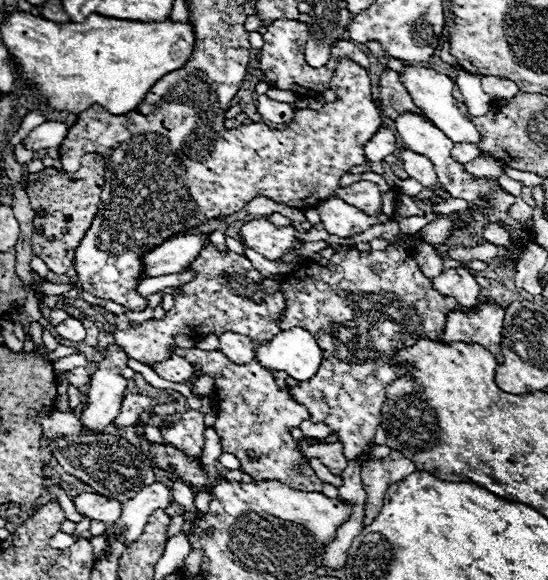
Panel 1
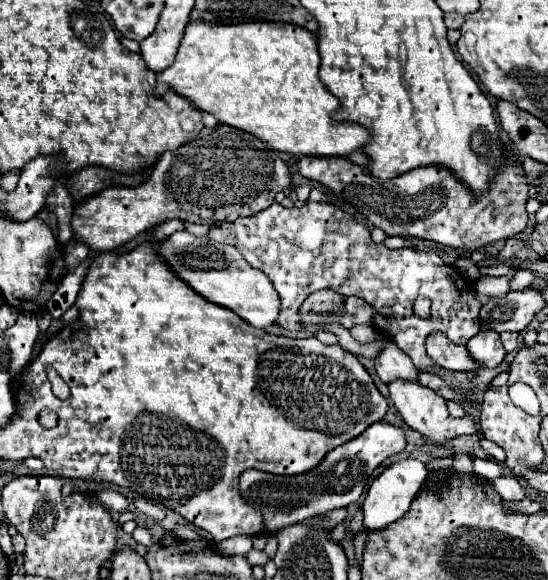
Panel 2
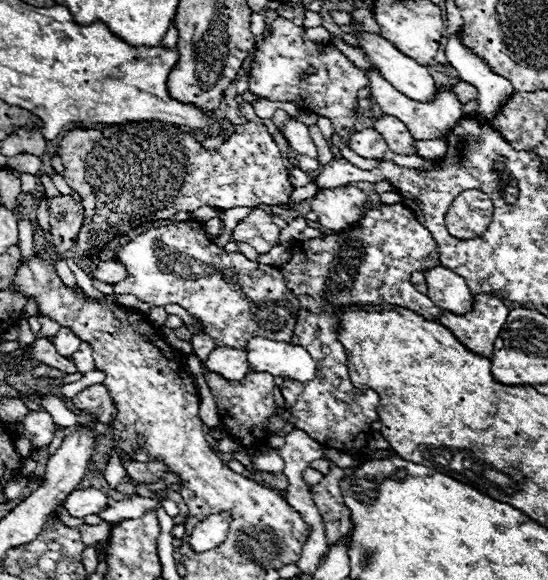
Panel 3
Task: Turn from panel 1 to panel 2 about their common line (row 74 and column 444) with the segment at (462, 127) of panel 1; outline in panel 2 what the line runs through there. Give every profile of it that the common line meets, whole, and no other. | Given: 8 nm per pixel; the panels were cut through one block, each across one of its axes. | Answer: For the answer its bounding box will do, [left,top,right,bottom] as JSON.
[388,380,476,446]

